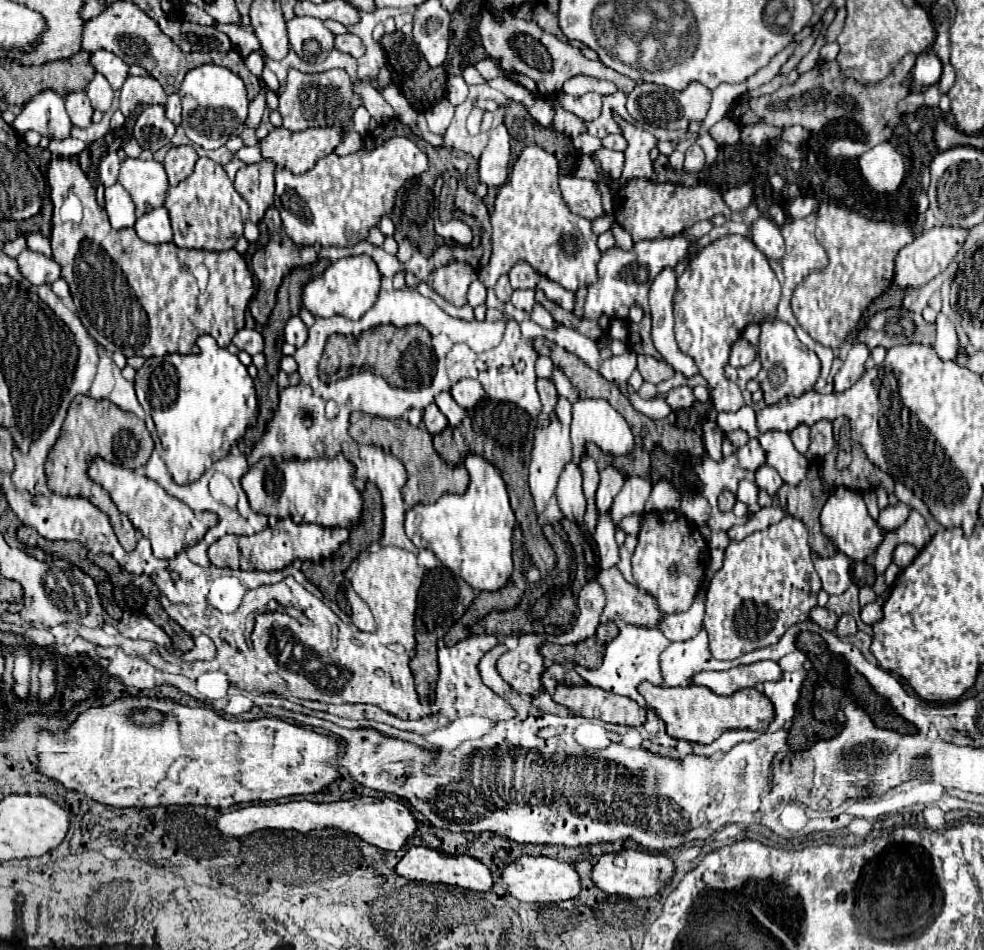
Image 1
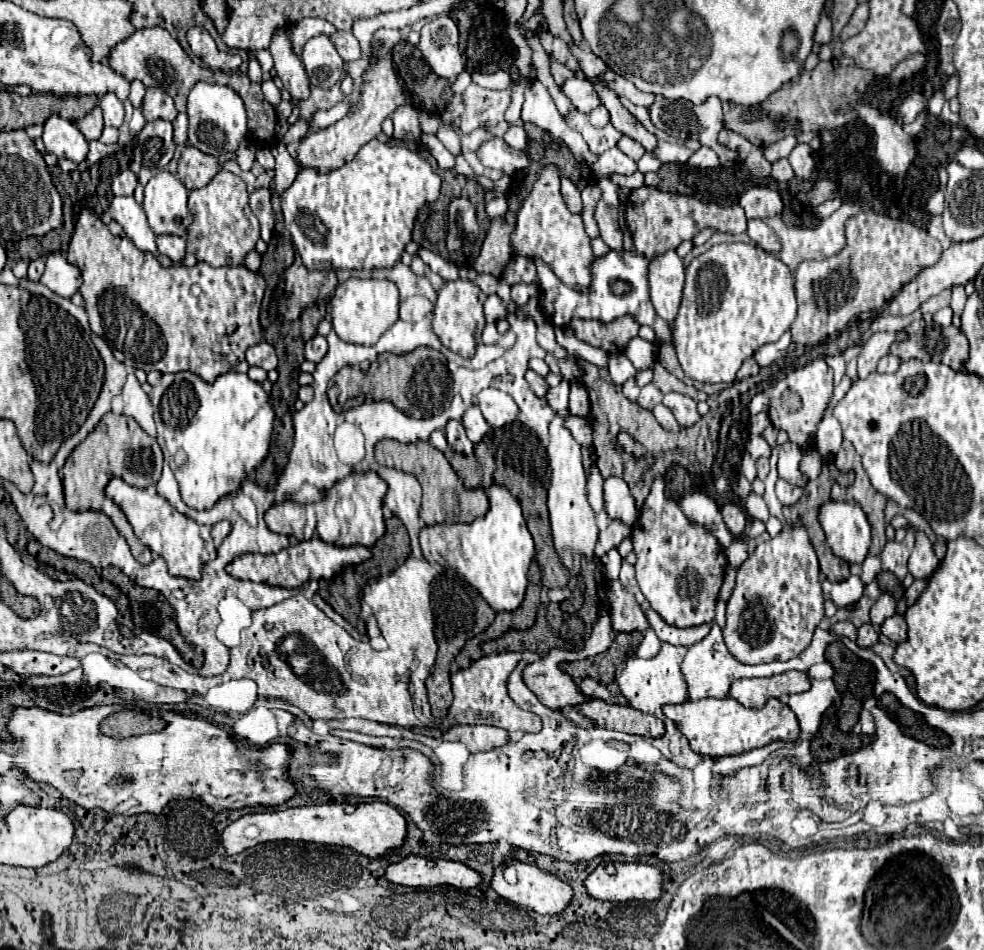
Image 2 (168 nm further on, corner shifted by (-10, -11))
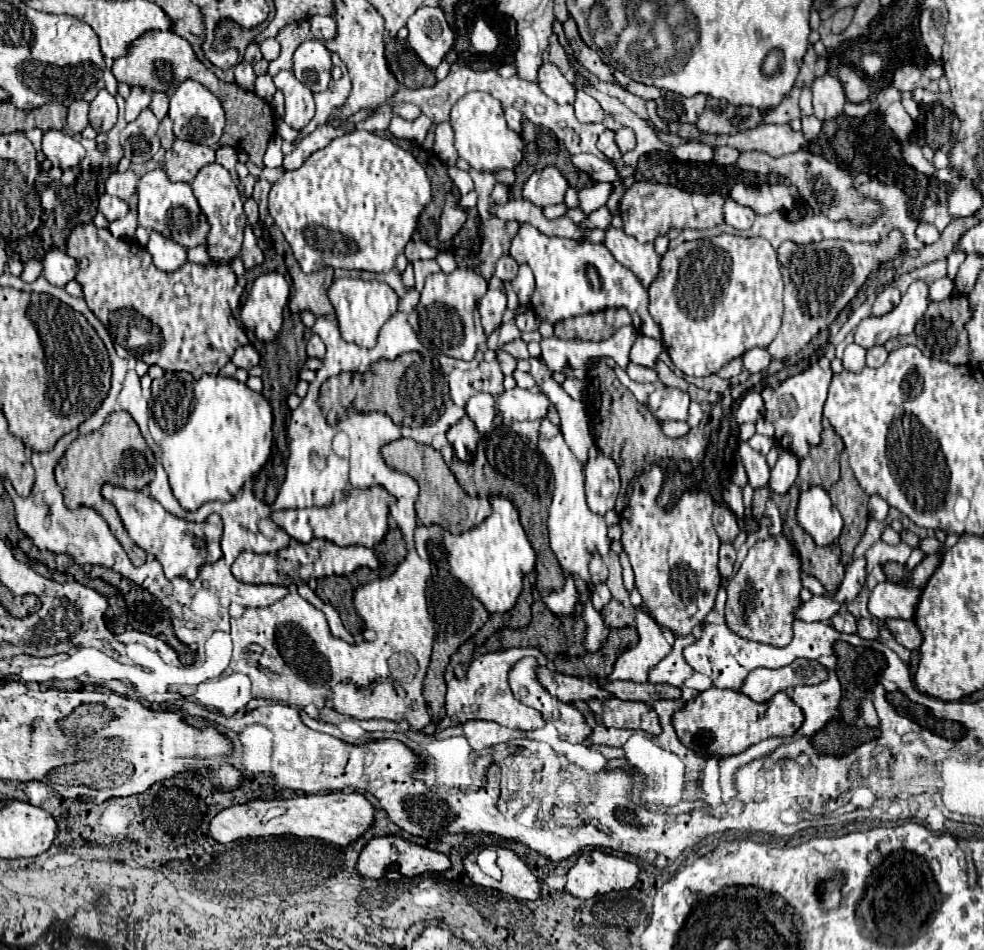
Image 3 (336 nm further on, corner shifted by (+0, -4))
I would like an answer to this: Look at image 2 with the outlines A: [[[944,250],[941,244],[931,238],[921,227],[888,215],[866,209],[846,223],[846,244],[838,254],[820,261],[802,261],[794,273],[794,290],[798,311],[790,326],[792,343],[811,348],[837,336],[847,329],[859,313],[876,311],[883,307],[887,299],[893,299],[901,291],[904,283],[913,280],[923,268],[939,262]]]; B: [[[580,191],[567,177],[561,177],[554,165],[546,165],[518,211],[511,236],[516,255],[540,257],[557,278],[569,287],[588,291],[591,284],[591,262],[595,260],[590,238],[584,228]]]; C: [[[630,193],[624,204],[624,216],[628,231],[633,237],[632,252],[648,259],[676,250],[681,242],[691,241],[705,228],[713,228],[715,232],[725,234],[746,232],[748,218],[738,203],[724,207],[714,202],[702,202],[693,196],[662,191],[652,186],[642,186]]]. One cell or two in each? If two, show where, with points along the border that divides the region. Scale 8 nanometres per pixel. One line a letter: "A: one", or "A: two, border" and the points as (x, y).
A: one
B: two, border (562, 177), (559, 180), (560, 195), (566, 206), (571, 211), (580, 215)
C: one

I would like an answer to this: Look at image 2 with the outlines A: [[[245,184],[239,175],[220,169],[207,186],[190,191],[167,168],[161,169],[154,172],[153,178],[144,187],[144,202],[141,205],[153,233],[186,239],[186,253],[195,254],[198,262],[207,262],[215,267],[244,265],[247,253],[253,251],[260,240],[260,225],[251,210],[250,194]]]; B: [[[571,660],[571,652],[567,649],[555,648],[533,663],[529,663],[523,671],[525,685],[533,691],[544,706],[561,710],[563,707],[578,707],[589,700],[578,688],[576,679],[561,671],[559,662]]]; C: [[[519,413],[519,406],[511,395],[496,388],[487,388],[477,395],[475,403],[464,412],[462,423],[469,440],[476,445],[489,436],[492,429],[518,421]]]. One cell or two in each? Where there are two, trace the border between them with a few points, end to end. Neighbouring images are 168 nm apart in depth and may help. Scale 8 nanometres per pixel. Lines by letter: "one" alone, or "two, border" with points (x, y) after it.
A: two, border (190, 191), (187, 196), (187, 206), (191, 214), (191, 222), (186, 229), (186, 238)
B: one
C: two, border (475, 402), (482, 417), (492, 428)

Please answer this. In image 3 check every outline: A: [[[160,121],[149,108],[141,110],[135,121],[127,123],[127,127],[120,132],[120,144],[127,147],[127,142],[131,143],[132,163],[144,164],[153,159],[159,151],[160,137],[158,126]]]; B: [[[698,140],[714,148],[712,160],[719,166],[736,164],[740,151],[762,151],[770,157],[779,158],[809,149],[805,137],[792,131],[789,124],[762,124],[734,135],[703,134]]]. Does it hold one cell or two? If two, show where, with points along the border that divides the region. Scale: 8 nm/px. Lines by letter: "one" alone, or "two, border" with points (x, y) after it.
A: one
B: two, border (714, 148), (727, 146), (733, 147), (738, 152)

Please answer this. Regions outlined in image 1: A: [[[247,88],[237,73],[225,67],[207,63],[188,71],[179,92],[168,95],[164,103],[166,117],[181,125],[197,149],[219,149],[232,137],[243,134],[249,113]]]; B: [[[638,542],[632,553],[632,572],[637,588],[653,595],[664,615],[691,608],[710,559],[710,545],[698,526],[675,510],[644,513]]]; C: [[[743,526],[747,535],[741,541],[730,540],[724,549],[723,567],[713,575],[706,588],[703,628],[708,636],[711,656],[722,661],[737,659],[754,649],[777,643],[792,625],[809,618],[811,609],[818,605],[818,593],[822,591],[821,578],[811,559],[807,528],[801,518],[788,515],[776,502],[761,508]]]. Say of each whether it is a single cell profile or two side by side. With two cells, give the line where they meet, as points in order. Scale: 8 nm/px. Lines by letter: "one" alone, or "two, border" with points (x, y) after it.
A: two, border (179, 92), (181, 104), (180, 124)
B: one
C: two, border (787, 515), (773, 524), (747, 534)

